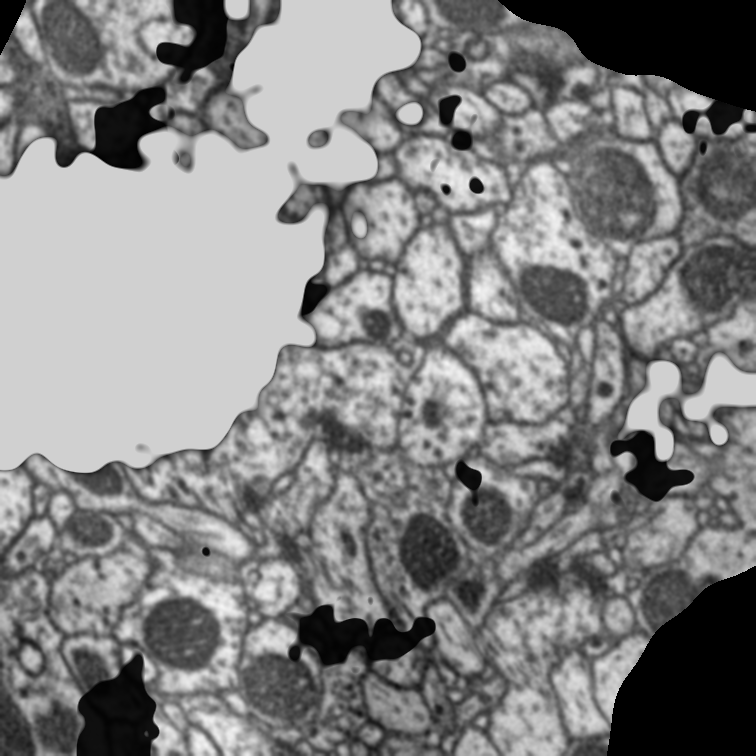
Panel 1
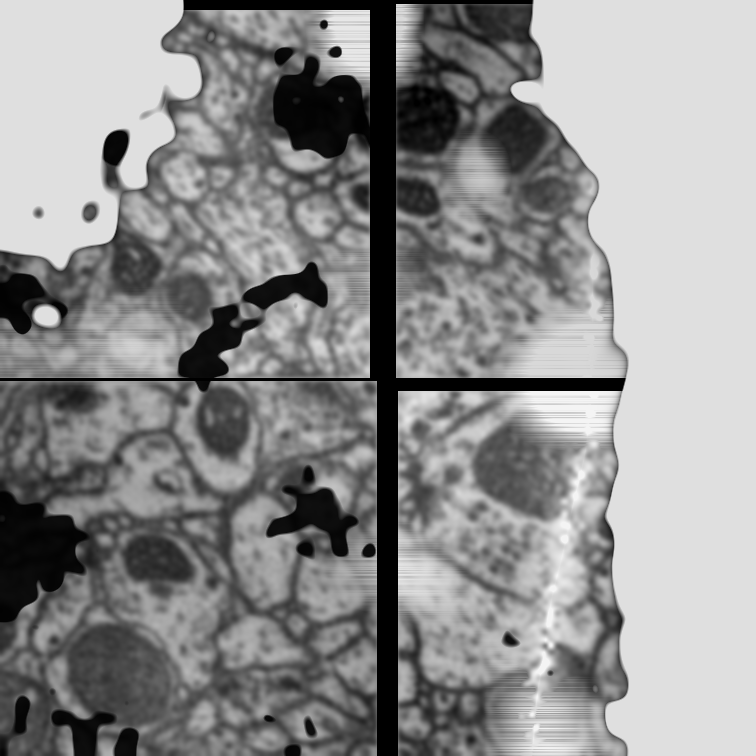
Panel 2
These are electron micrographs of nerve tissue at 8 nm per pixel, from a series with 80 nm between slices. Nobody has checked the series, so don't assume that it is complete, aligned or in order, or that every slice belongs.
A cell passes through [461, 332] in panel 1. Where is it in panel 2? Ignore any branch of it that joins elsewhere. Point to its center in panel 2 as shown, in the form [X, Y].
[132, 488]

